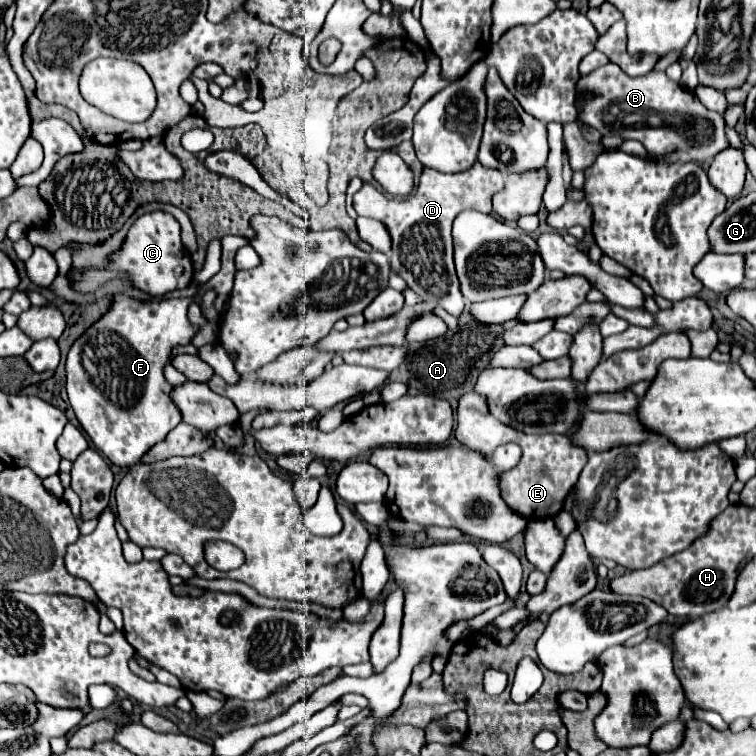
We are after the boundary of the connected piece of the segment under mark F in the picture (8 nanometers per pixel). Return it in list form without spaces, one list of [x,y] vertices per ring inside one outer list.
[[[117,295],[111,311],[103,315],[103,319],[99,319],[95,325],[91,325],[73,343],[67,355],[69,403],[97,451],[101,451],[117,467],[135,465],[151,445],[163,441],[163,437],[167,437],[167,433],[181,421],[181,413],[177,411],[173,401],[169,401],[171,385],[163,377],[163,365],[169,361],[171,349],[175,345],[187,345],[195,333],[193,325],[187,319],[189,301],[199,303],[201,297],[141,303]]]

